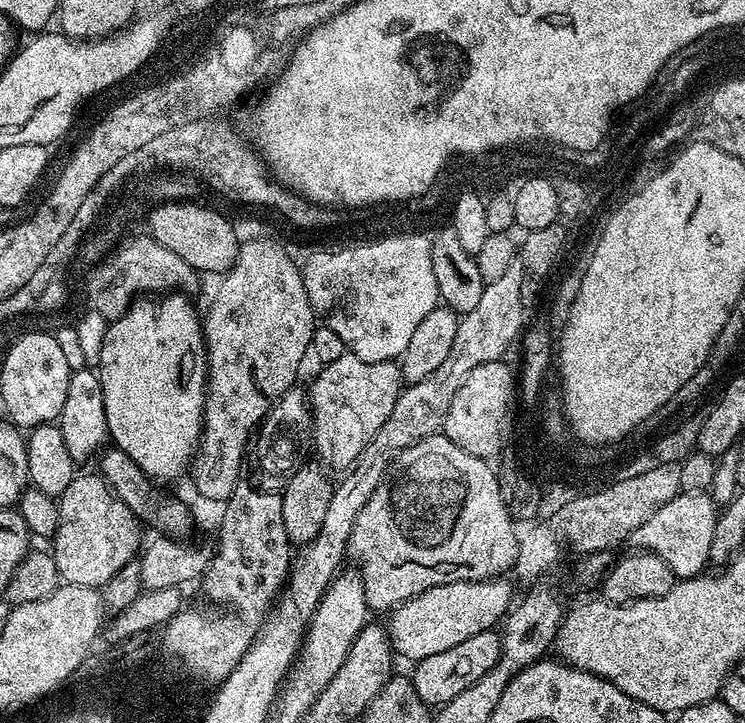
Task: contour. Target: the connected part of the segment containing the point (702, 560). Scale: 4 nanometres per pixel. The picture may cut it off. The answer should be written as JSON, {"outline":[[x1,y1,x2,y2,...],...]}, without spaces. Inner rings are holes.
{"outline":[[680,491,674,499,666,502,666,506,662,506,662,510,656,511,651,518,646,518,646,522,642,522,642,526,632,532,630,540,631,543,636,543,633,545,637,549,658,554,658,558,662,558,662,562,666,562,666,566,670,566,670,570,674,570,680,580,689,580,691,576,701,575,707,569,704,567,709,567,710,542,714,539,717,515,718,505,708,492]]}

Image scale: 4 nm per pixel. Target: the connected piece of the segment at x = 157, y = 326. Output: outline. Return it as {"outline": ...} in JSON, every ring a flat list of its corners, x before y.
{"outline":[[187,295,157,296,160,296,157,300,133,299,129,308,109,323,98,361,111,443,132,458,153,482,176,480,183,472,189,471,200,447,206,391,206,353,201,317,198,312,196,316]]}

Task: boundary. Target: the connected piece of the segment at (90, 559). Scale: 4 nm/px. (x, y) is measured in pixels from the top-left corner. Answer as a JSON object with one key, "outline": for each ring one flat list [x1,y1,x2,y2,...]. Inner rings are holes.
{"outline":[[77,474,70,482,70,486,66,486,66,490,59,496,58,503,60,506,58,526,56,535,50,540,50,544,52,544,50,551,58,566,61,581,65,584,77,584,97,590,103,589,104,584,110,582,110,578,114,578,114,574,118,570,122,570,122,566,131,564,137,559,142,548,141,521,127,508,126,502,120,501,116,497,100,474,94,474,94,476]]}

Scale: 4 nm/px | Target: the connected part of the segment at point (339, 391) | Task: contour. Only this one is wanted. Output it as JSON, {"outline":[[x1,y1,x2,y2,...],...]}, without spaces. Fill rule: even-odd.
{"outline":[[345,354,338,362,325,364,319,370,310,388,311,443,316,444,316,452,325,465,333,464,344,474,374,434,382,430,382,422,390,418,390,410,394,410,402,391,400,365,395,360,362,362,362,358]]}

